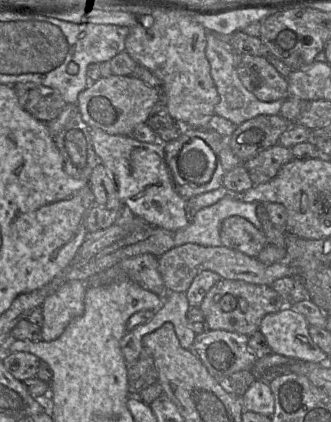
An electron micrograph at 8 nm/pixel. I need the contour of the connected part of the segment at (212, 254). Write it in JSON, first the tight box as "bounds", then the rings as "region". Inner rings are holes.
{"bounds":[158,244,293,292],"region":[[[184,244],[175,246],[158,259],[159,272],[168,292],[184,292],[189,289],[193,279],[202,271],[213,271],[227,280],[240,280],[255,285],[271,286],[276,280],[293,276],[292,269],[286,262],[278,262],[266,265],[257,257],[249,257],[242,252],[225,246],[208,247],[198,244]]]}

